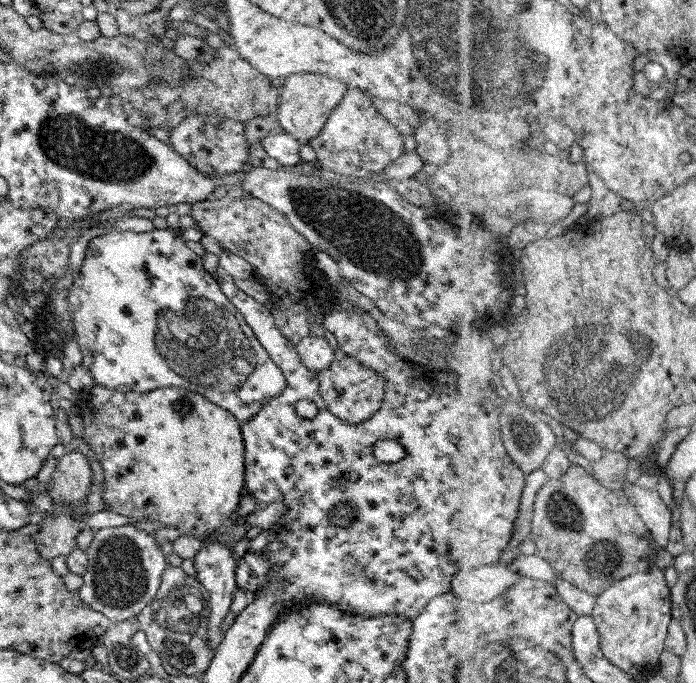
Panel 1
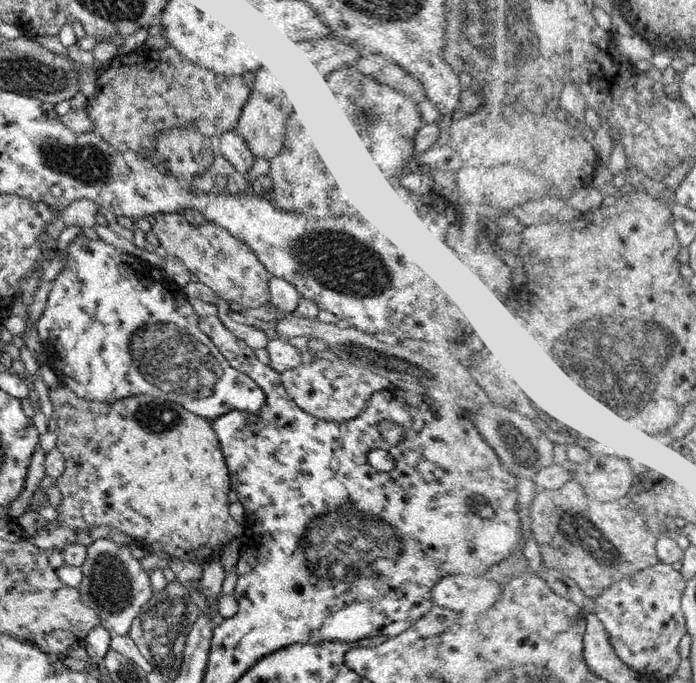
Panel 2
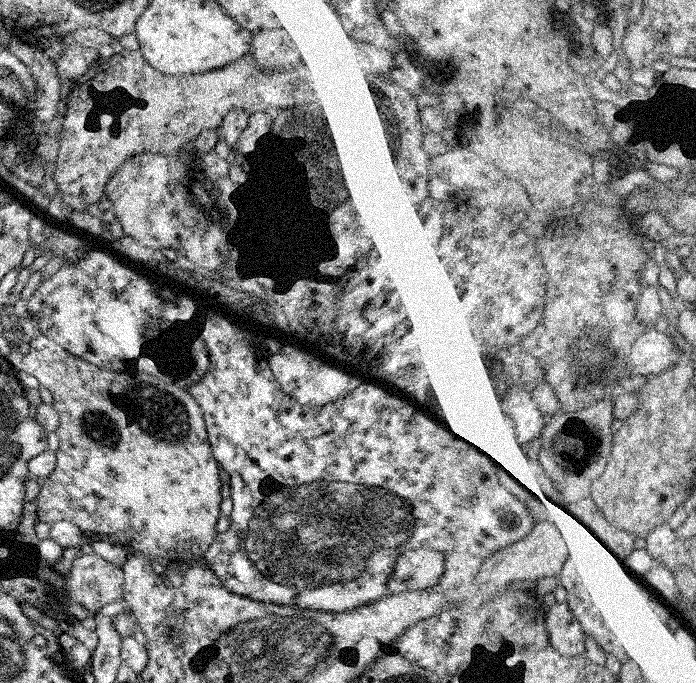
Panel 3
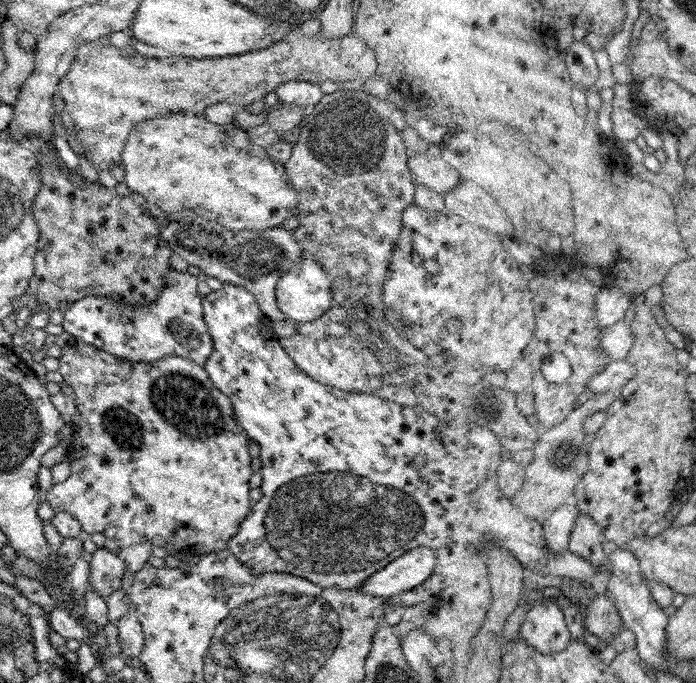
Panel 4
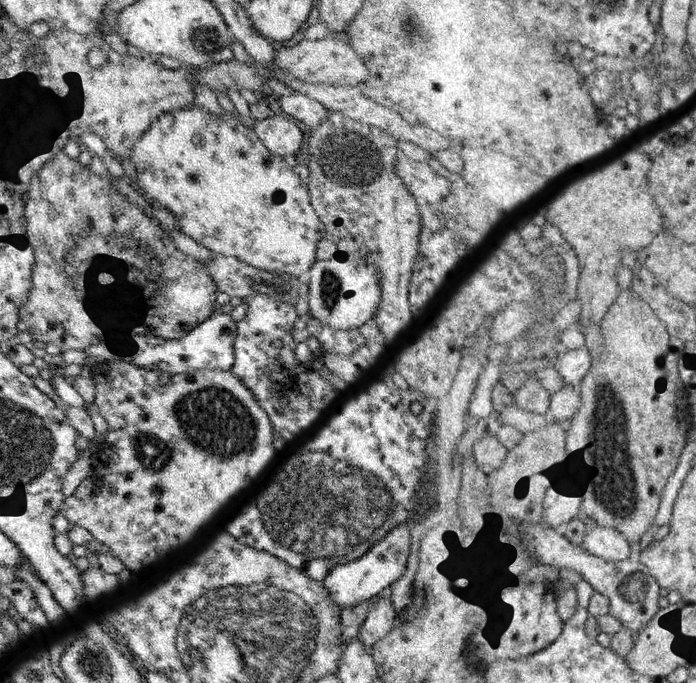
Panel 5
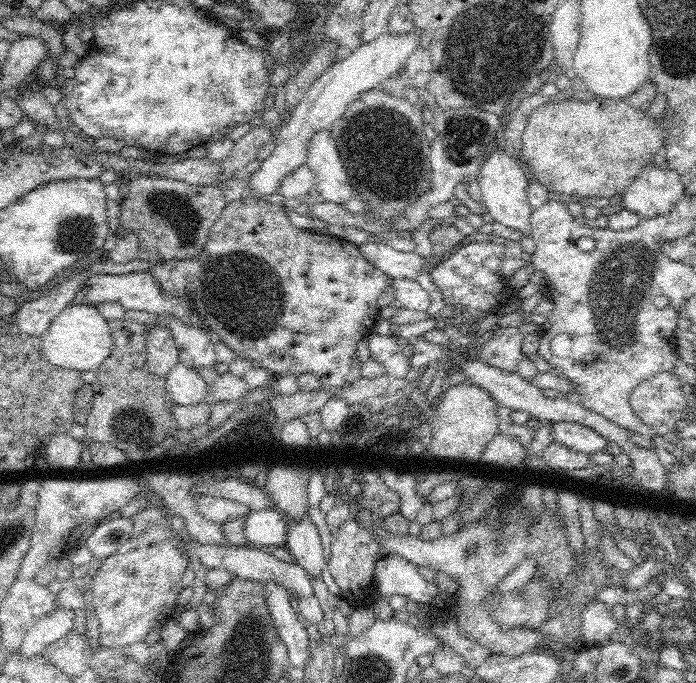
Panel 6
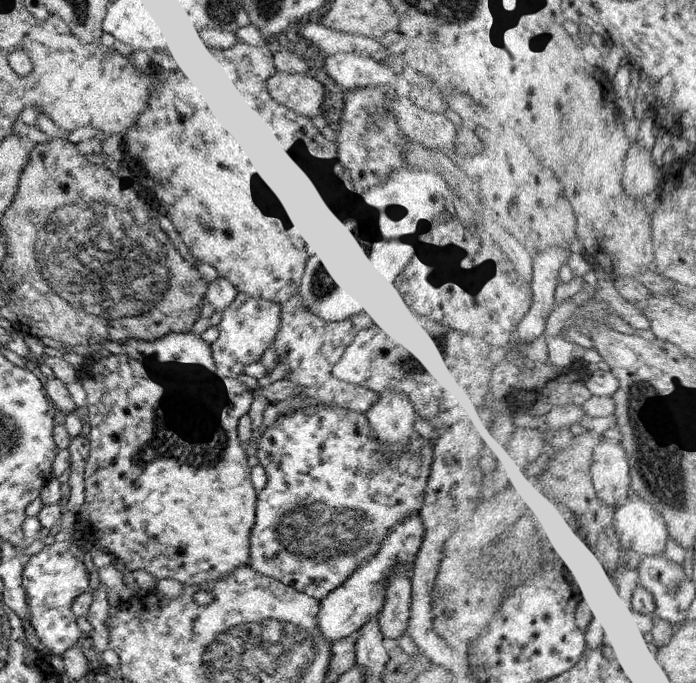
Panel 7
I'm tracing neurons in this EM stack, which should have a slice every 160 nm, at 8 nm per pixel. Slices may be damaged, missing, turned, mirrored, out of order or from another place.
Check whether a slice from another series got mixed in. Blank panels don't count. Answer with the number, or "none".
6

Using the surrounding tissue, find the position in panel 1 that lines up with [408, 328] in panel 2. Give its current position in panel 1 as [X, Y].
[433, 311]

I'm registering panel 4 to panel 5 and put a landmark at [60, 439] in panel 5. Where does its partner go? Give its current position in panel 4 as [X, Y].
[38, 414]

